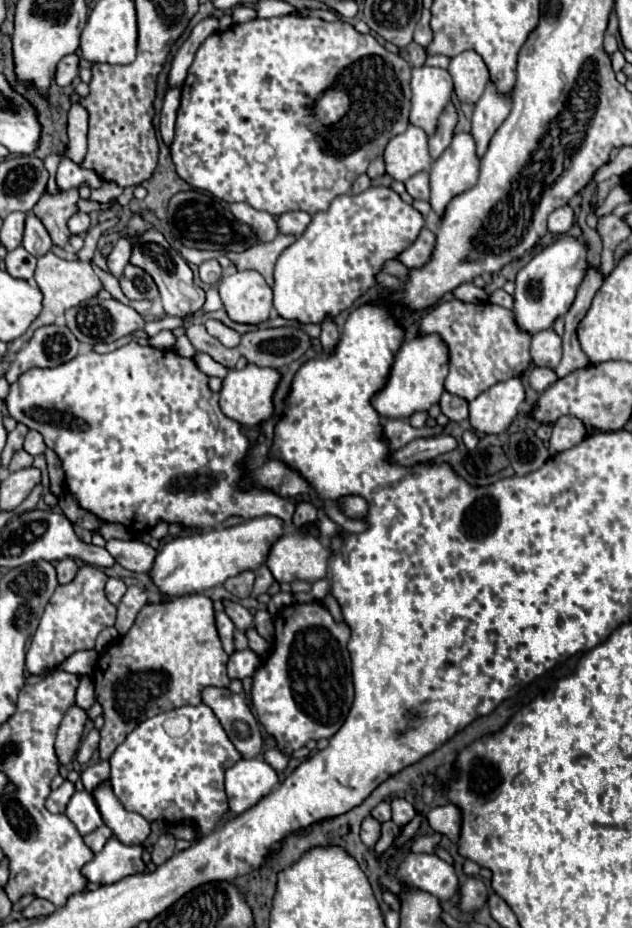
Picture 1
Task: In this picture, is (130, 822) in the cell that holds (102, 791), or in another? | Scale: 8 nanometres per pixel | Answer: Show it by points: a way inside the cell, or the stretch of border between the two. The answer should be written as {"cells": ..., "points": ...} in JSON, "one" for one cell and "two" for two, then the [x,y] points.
{"cells":"one","points":[[121,829]]}

